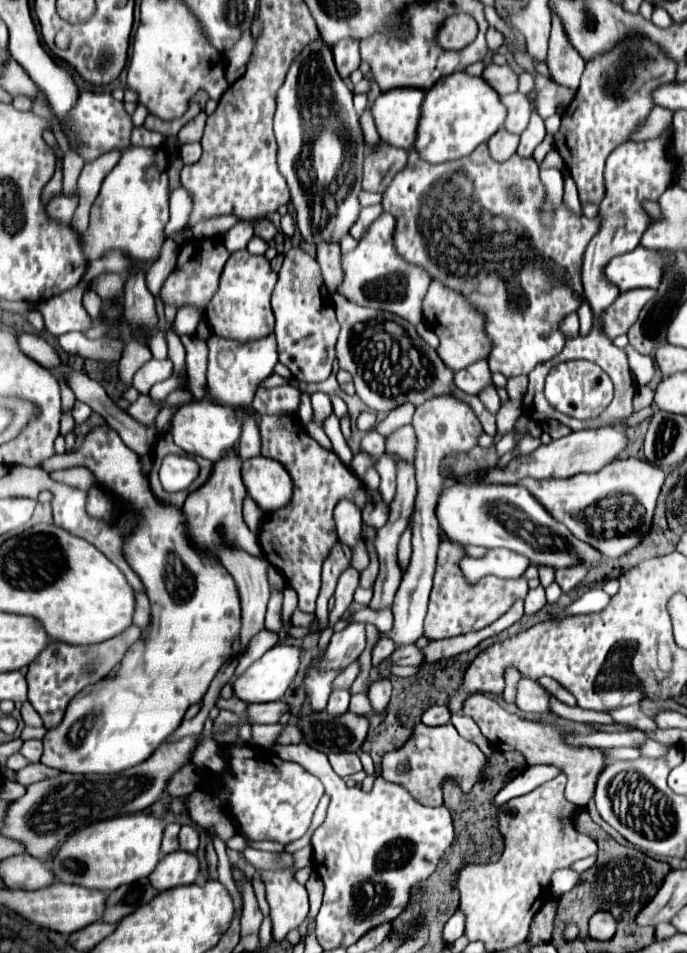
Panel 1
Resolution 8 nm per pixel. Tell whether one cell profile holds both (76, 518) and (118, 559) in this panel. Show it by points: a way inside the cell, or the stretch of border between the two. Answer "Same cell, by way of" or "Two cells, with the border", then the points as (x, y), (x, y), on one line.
Same cell, by way of (76, 530), (108, 551)

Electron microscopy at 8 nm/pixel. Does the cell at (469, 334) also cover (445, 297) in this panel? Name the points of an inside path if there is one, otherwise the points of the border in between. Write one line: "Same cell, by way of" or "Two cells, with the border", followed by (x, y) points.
Same cell, by way of (466, 331)

